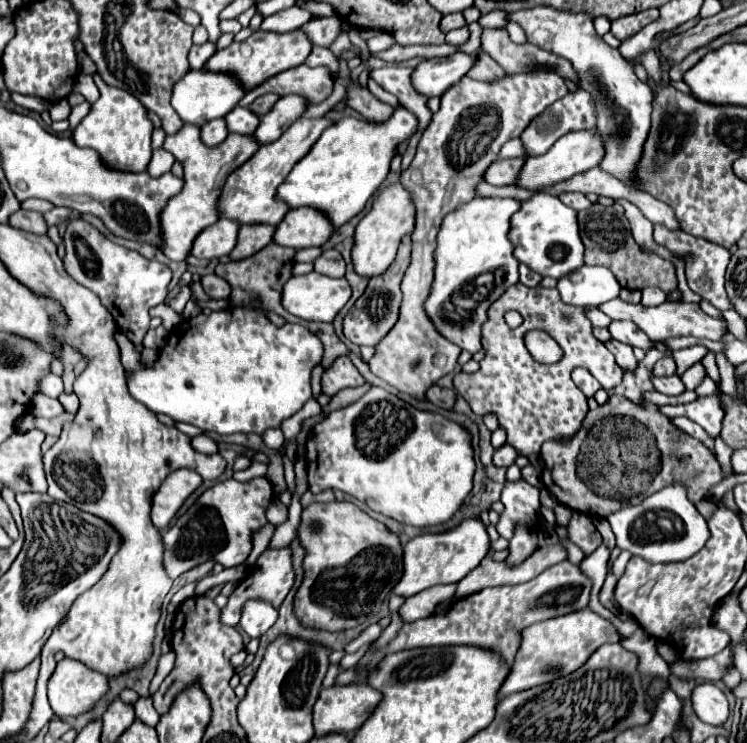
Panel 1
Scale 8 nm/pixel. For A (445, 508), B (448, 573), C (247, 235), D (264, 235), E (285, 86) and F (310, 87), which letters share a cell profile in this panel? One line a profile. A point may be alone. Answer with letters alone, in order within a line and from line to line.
A
B
C D
E F

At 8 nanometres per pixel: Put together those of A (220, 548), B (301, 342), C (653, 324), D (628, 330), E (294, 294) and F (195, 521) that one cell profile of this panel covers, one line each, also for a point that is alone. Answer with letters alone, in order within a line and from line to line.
A F
B
C
D
E

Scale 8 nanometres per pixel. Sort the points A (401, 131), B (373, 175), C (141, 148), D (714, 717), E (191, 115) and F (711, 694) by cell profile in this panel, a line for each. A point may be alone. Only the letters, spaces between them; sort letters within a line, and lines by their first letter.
A B
C
D F
E

